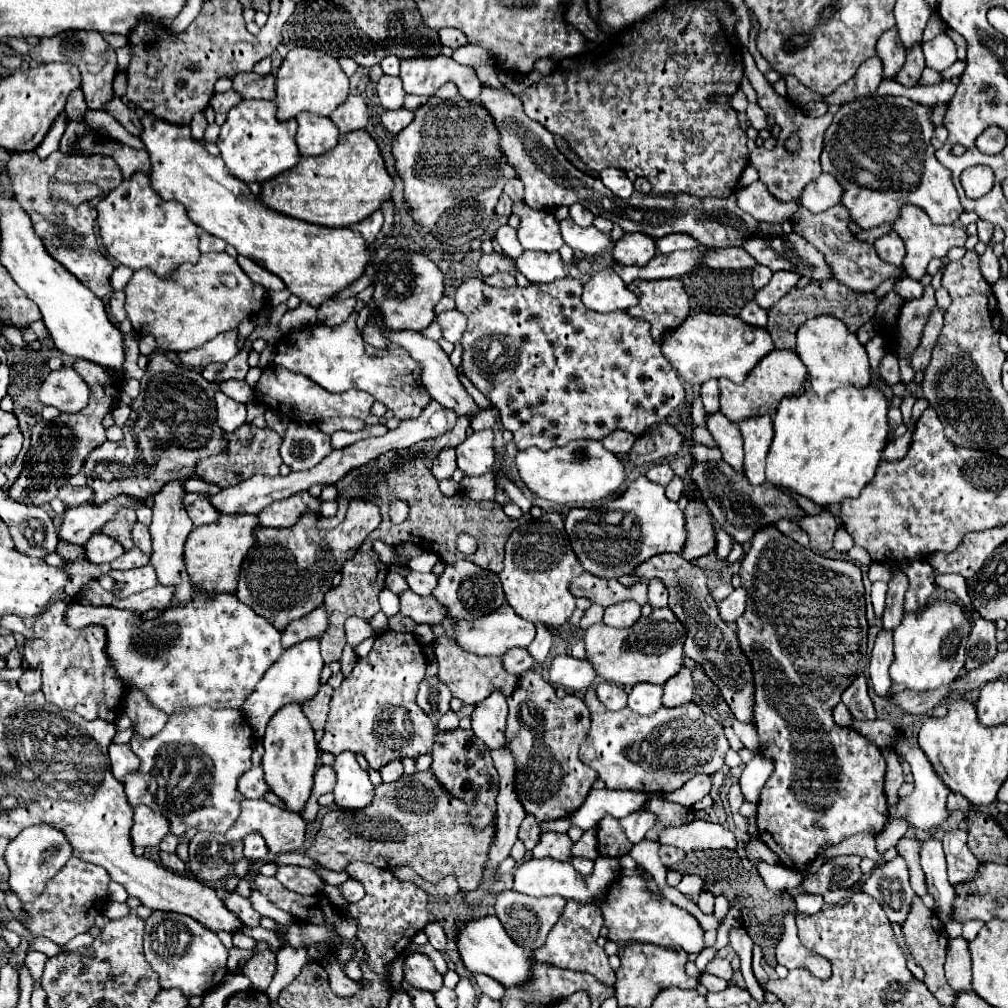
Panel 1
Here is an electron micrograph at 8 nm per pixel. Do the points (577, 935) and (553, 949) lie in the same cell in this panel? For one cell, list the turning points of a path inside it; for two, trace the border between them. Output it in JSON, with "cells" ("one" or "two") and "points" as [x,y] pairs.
{"cells":"one","points":[[559,946]]}

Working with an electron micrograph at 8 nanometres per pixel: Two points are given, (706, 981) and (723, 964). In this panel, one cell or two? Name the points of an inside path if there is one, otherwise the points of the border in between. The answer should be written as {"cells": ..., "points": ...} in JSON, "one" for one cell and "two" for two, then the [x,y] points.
{"cells":"two","points":[[704,972],[711,975],[716,975],[717,977],[720,977],[721,979],[724,979],[725,981],[731,983]]}

